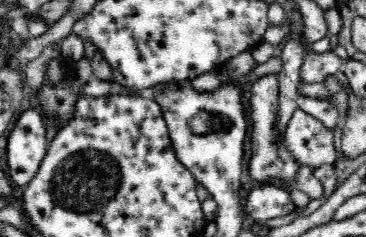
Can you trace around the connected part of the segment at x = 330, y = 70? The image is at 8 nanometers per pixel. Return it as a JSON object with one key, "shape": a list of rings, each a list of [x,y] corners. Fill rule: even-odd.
{"shape":[[[329,50],[324,53],[311,52],[304,57],[300,67],[300,79],[306,84],[323,83],[326,76],[341,71],[347,61]]]}

